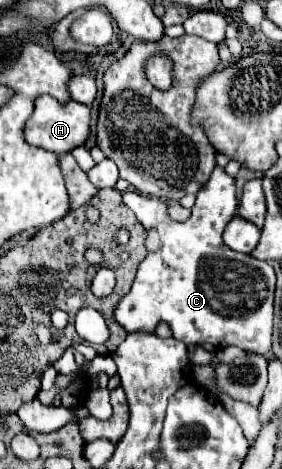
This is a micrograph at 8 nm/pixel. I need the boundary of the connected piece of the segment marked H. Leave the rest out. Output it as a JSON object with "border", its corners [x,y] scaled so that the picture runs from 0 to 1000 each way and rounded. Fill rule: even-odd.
{"border":[[[149,205],[135,209],[135,226],[92,260],[92,299],[113,303],[113,311],[149,311],[206,333],[255,324],[277,311],[298,311],[319,290],[319,230],[291,226],[284,217],[241,217],[234,226],[206,226],[191,209]]]}

